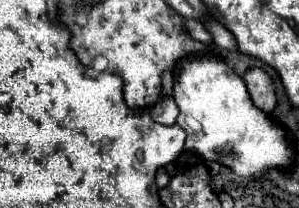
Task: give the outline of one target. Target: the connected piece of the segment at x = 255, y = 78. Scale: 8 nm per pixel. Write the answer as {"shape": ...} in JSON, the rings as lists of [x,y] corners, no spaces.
{"shape":[[[252,67],[242,75],[242,79],[248,87],[252,103],[264,113],[272,113],[272,109],[276,107],[276,93],[274,93],[274,85],[270,77],[262,69]]]}

